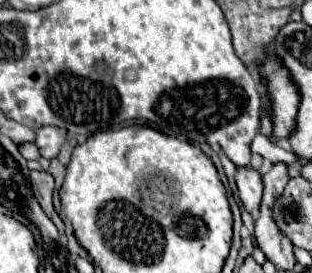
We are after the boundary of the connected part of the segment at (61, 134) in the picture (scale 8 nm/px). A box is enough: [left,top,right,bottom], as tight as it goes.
[36,126,66,160]

